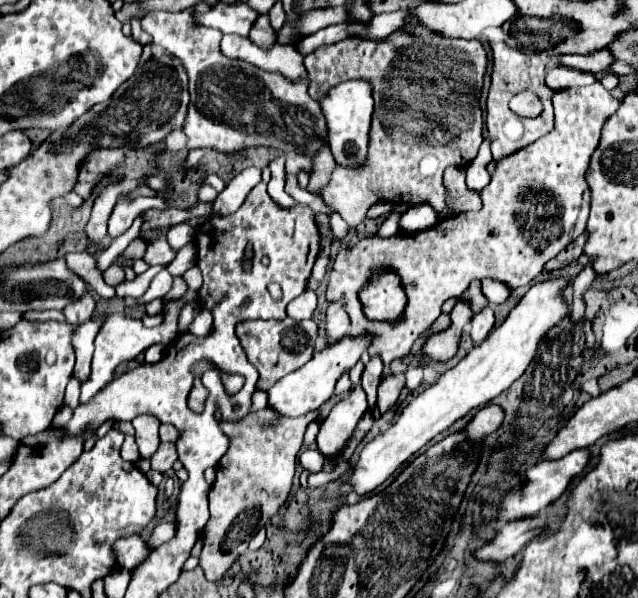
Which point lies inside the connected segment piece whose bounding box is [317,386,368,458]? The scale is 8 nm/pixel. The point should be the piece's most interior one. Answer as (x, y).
(336, 429)

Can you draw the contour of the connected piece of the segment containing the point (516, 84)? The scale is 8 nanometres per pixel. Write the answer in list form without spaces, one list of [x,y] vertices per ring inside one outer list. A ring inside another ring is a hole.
[[[489,42],[493,50],[493,72],[491,72],[491,88],[487,96],[487,114],[485,114],[485,126],[487,126],[487,138],[491,142],[493,158],[505,158],[507,154],[513,154],[515,150],[535,142],[537,138],[545,136],[549,130],[553,130],[553,106],[551,96],[553,90],[545,86],[545,64],[537,56],[527,56],[519,50],[509,48],[505,42]],[[521,90],[533,90],[541,102],[543,102],[543,114],[539,118],[527,120],[519,118],[509,110],[509,98],[513,98]]]

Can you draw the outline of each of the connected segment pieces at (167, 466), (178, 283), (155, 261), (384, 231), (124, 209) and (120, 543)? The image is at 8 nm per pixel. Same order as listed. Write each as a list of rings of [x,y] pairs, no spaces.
[[[163,442],[157,450],[157,454],[153,454],[153,458],[151,458],[151,468],[157,472],[167,472],[173,468],[175,460],[177,460],[175,446],[169,442]]]
[[[177,276],[175,282],[173,282],[173,288],[163,296],[163,310],[165,310],[165,306],[167,306],[169,302],[175,302],[175,300],[185,298],[185,294],[187,294],[187,284],[183,282],[181,276]]]
[[[157,234],[155,240],[147,244],[147,252],[143,254],[143,260],[149,266],[169,266],[175,260],[177,252],[169,246],[165,234]]]
[[[391,212],[380,226],[377,236],[380,238],[388,238],[399,231],[399,218],[402,216],[400,213]]]
[[[137,196],[133,202],[125,202],[123,198],[117,202],[117,206],[113,208],[111,216],[109,216],[109,222],[107,222],[107,232],[111,238],[117,238],[121,236],[123,232],[129,230],[129,226],[133,224],[133,220],[145,212],[147,208],[167,208],[167,202],[165,198],[161,196],[155,196],[155,198],[143,198],[143,196]]]
[[[143,531],[141,536],[139,534],[129,534],[125,538],[119,538],[113,544],[113,556],[115,556],[117,566],[133,570],[149,554],[147,548],[145,548],[145,542],[149,540],[151,532]]]

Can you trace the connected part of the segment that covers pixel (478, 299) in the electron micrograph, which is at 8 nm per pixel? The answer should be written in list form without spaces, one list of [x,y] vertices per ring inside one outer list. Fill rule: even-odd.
[[[473,281],[470,287],[458,297],[458,301],[468,301],[474,313],[480,312],[489,304],[481,292],[480,281]]]

